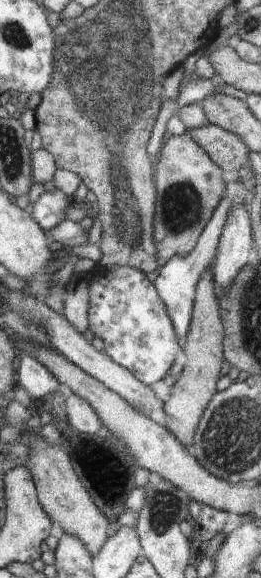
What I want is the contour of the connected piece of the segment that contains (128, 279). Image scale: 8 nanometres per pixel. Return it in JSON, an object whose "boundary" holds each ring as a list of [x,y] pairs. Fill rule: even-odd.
{"boundary":[[[119,265],[111,269],[102,269],[97,266],[85,275],[89,285],[88,328],[94,337],[103,341],[105,355],[134,374],[136,379],[144,385],[150,386],[162,381],[174,364],[175,355],[180,350],[180,346],[173,323],[165,311],[165,305],[161,302],[155,285],[147,279],[145,273],[127,265]]]}

